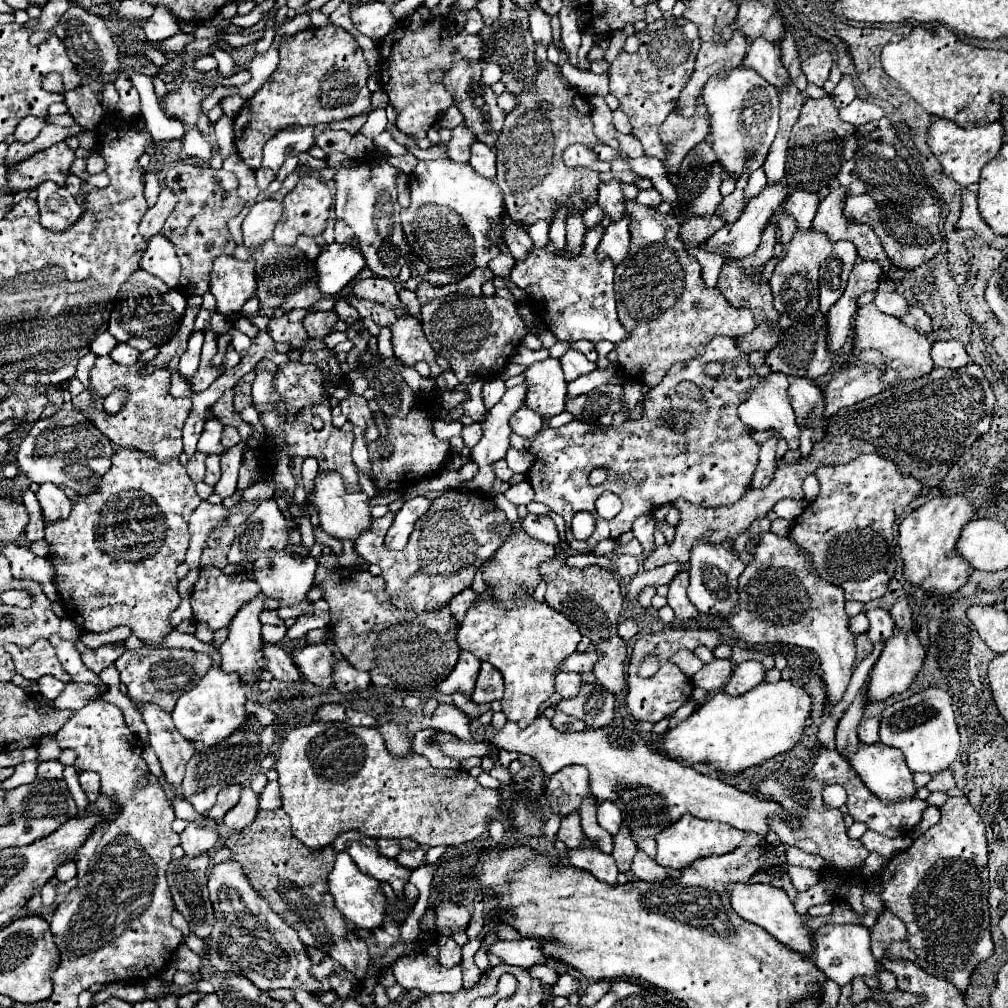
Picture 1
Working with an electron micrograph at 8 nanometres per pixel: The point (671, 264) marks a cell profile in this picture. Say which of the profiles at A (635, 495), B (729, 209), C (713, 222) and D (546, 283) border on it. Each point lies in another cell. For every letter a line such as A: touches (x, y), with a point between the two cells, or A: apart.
A: touches (695, 357)
B: apart
C: touches (679, 235)
D: touches (616, 309)

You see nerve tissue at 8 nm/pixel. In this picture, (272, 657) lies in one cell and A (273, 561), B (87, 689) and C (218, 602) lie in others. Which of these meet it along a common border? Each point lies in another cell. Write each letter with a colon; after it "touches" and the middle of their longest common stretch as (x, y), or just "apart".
A: apart
B: apart
C: apart

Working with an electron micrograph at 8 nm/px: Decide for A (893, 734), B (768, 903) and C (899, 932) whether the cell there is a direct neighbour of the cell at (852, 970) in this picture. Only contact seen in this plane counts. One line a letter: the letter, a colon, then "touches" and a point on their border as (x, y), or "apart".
A: apart
B: touches (813, 944)
C: touches (871, 949)

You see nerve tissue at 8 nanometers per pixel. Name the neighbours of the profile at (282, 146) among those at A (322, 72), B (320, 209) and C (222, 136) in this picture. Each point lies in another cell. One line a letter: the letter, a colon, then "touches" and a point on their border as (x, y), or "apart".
A: touches (275, 135)
B: apart
C: apart

